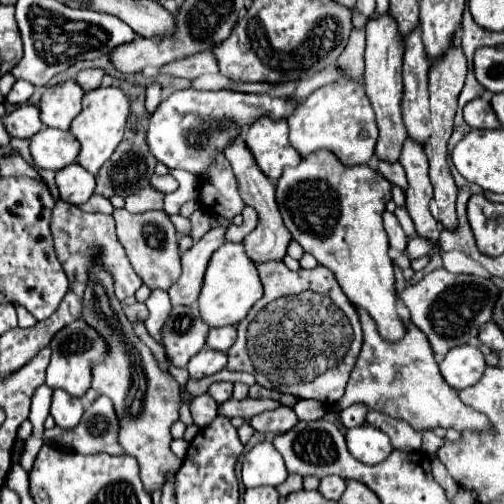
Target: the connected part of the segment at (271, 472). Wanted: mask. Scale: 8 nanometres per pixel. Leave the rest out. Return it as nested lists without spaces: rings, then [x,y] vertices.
[[[271,441],[257,443],[243,457],[243,483],[245,487],[259,487],[263,483],[279,485],[287,479],[287,469],[281,453],[273,447]]]

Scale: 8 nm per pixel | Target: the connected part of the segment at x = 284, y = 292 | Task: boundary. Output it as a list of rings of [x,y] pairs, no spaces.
[[[269,261],[255,265],[263,285],[263,297],[251,307],[247,317],[237,325],[237,339],[227,351],[229,357],[227,369],[253,373],[261,387],[291,393],[297,399],[315,399],[323,405],[337,403],[345,393],[351,369],[355,367],[355,361],[363,345],[363,329],[357,309],[351,305],[351,301],[347,301],[333,273],[323,265],[299,271],[287,269],[283,261]]]

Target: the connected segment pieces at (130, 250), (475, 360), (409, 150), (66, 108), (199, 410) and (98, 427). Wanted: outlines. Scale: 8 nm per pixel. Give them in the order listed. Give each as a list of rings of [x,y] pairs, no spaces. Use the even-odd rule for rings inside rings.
[[[115,209],[113,213],[117,223],[117,237],[123,243],[129,261],[135,273],[151,289],[169,289],[181,275],[177,231],[165,211],[147,211],[147,213],[127,213],[127,209]]]
[[[471,345],[451,349],[445,355],[445,359],[439,363],[441,375],[457,391],[475,385],[481,379],[485,367],[487,365],[485,365],[483,353]]]
[[[407,137],[403,143],[403,151],[399,157],[407,173],[407,207],[409,215],[415,223],[415,229],[421,237],[429,237],[433,241],[439,239],[437,221],[429,211],[429,201],[433,199],[433,185],[429,181],[429,165],[427,155],[423,153],[423,145],[415,143],[415,139]]]
[[[65,81],[47,89],[39,105],[43,125],[57,127],[63,131],[69,129],[71,121],[81,111],[81,97],[83,97],[83,89],[75,81]]]
[[[203,393],[203,395],[199,395],[199,397],[195,397],[193,401],[191,401],[191,415],[193,415],[193,421],[201,427],[201,429],[205,429],[215,417],[217,417],[217,403],[215,403],[215,399],[209,395],[209,393]]]
[[[97,397],[97,401],[93,401],[93,405],[85,411],[81,423],[75,429],[71,431],[65,431],[61,427],[45,429],[43,441],[83,455],[89,453],[123,455],[123,449],[117,443],[117,431],[119,423],[113,411],[113,403],[107,397]]]

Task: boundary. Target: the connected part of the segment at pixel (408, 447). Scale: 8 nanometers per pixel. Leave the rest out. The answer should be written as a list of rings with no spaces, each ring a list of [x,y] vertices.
[[[369,411],[367,423],[387,433],[391,439],[391,445],[399,451],[419,451],[421,449],[421,433],[411,429],[411,425],[407,425],[405,421],[397,421],[379,411]]]

